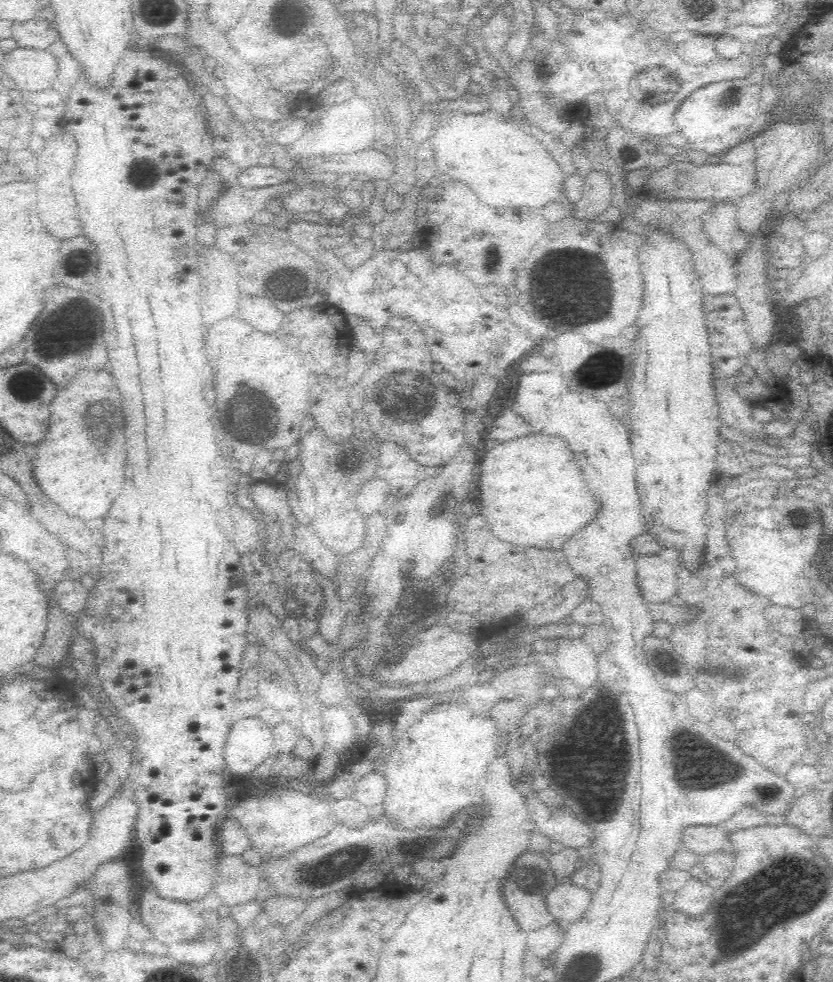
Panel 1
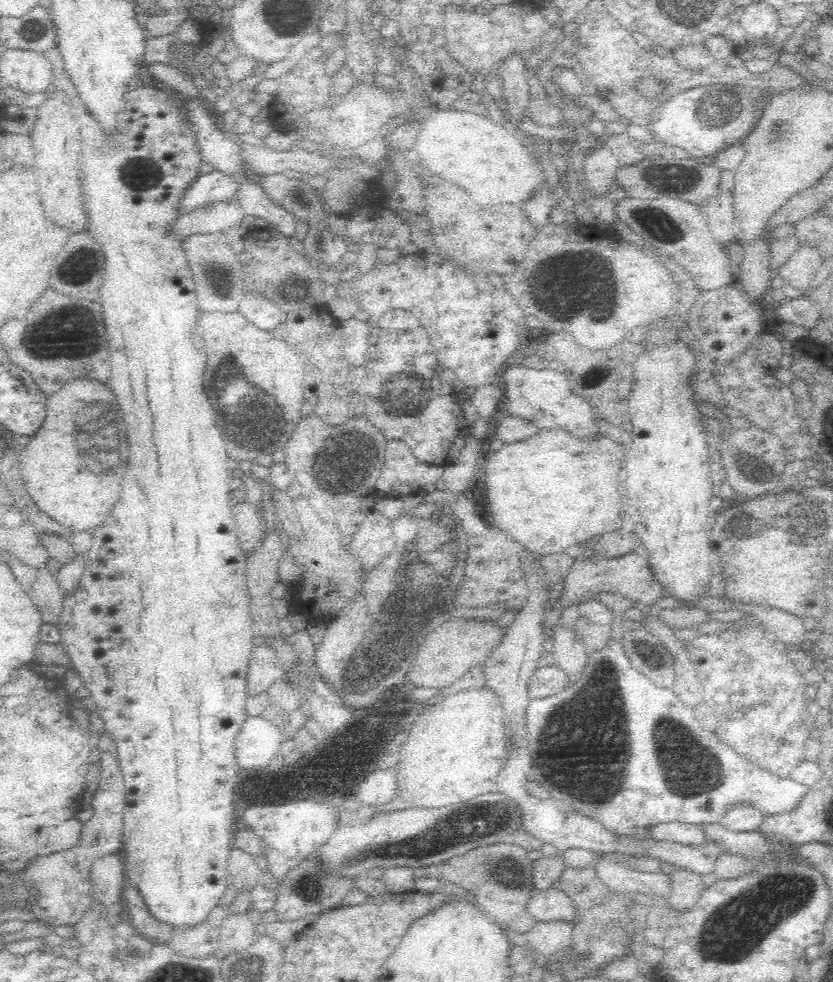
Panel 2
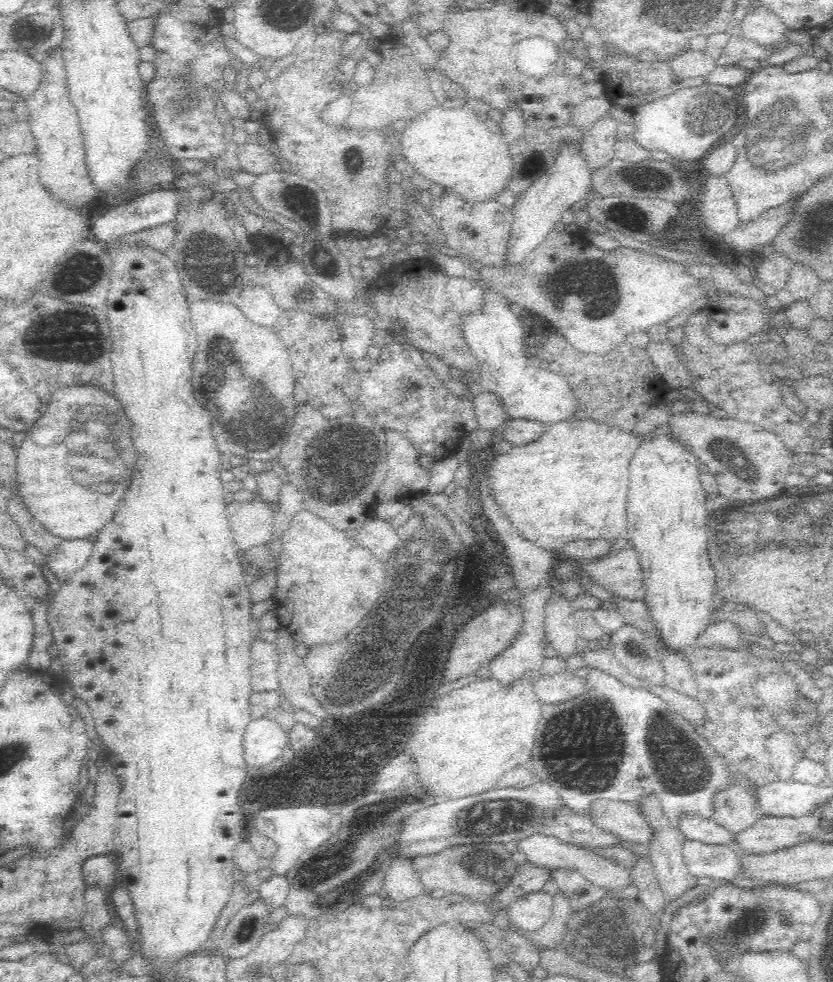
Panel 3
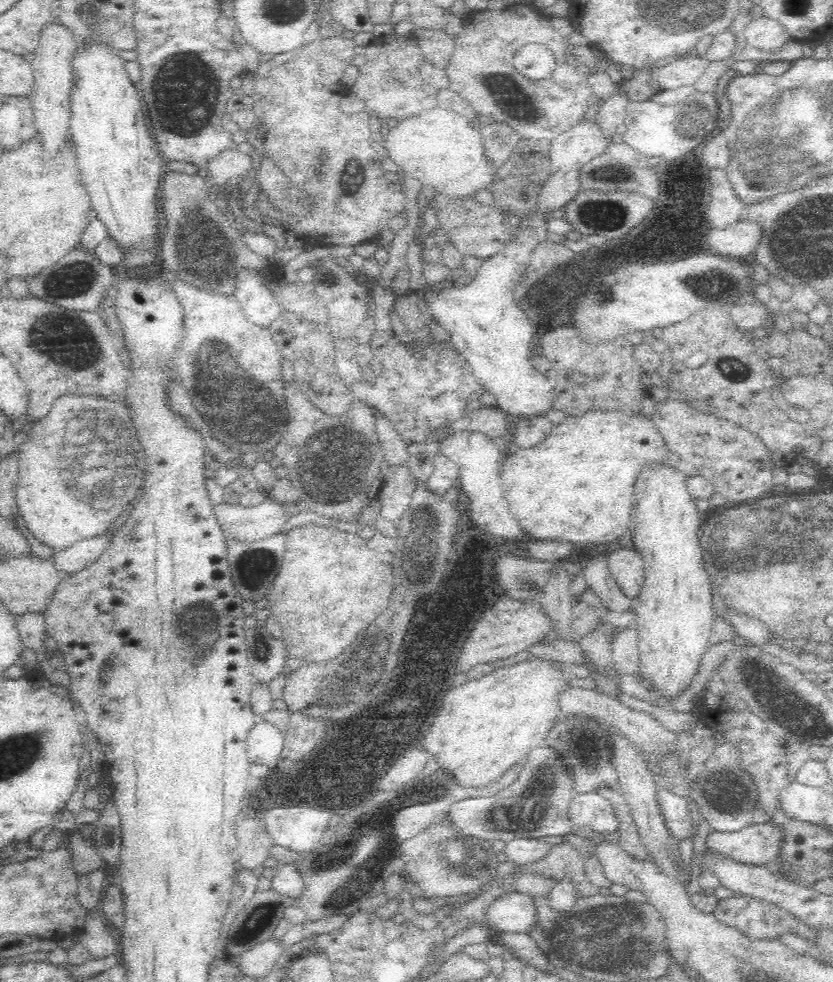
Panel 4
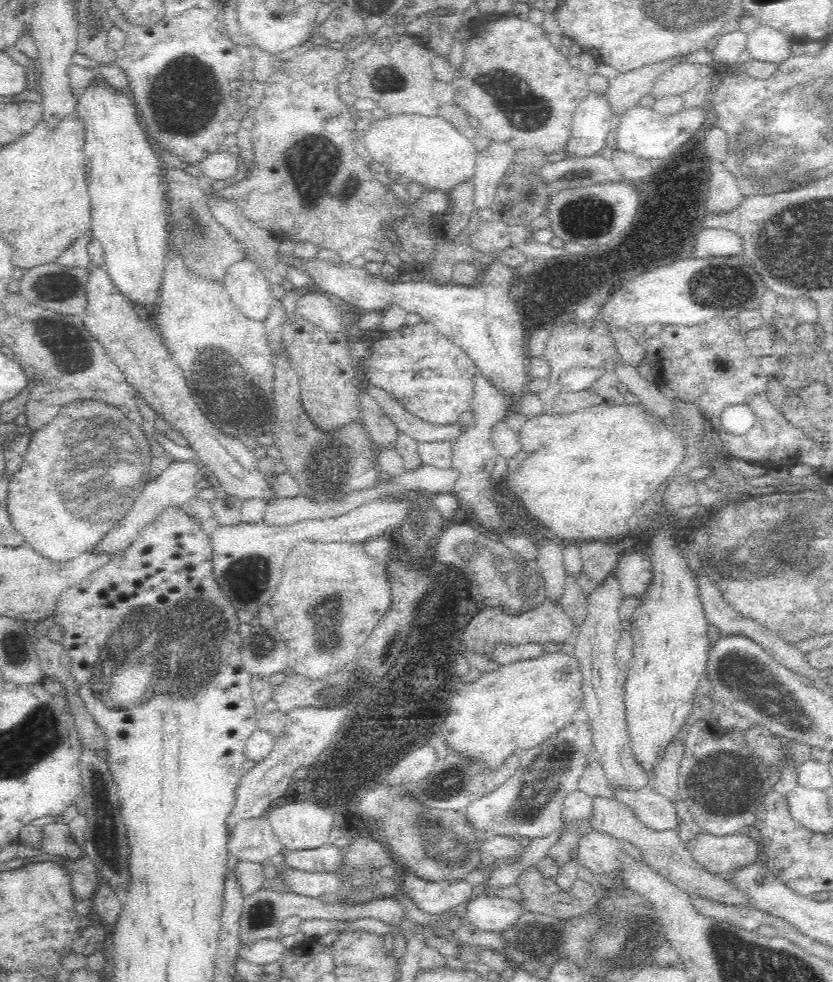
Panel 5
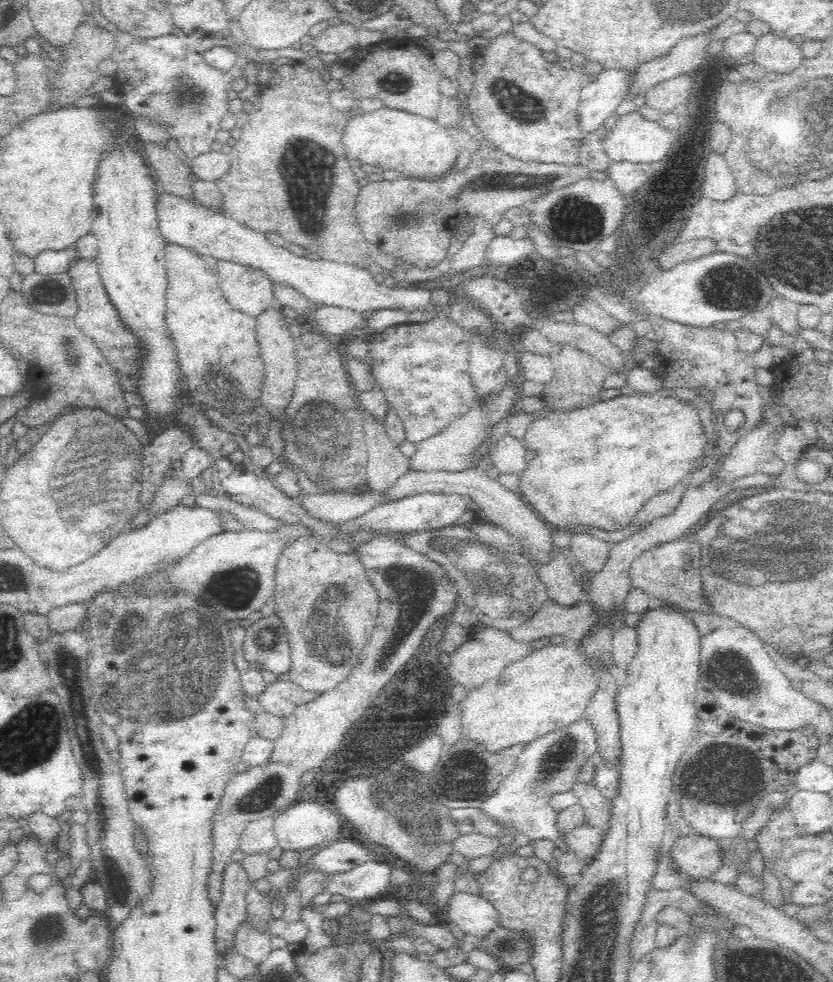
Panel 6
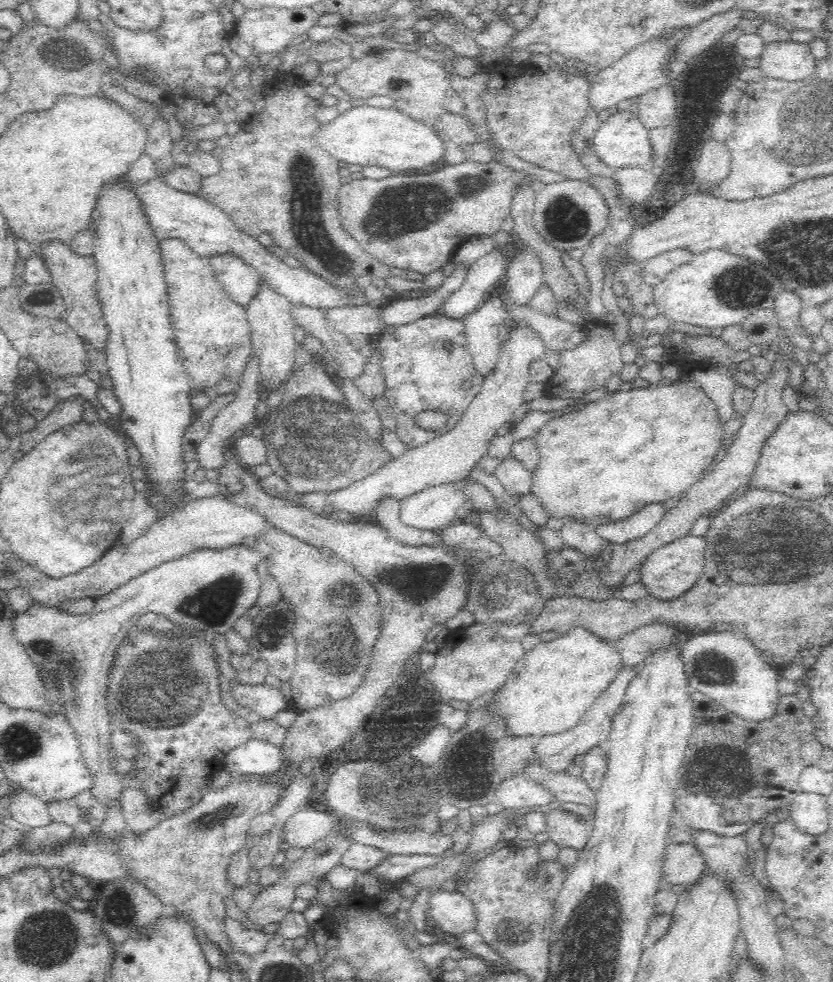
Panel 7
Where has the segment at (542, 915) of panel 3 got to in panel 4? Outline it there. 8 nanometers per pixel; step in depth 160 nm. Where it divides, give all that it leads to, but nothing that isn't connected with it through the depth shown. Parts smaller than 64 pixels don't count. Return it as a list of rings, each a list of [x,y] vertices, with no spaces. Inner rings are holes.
[[[514,891],[490,908],[493,932],[532,934],[540,922],[538,897]]]

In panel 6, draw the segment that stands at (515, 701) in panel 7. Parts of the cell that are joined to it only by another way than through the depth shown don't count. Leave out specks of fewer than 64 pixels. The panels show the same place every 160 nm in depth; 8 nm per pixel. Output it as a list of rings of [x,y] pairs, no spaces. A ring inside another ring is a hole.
[[[569,642],[558,645],[547,645],[533,654],[523,656],[517,662],[512,662],[504,671],[496,677],[482,682],[480,686],[474,686],[468,690],[462,702],[457,702],[460,708],[460,732],[462,738],[480,744],[488,753],[498,754],[516,744],[528,744],[534,742],[540,736],[546,736],[554,730],[560,730],[574,720],[578,720],[584,714],[584,708],[588,704],[588,698],[592,696],[596,688],[594,674],[588,662],[579,654],[575,646]]]

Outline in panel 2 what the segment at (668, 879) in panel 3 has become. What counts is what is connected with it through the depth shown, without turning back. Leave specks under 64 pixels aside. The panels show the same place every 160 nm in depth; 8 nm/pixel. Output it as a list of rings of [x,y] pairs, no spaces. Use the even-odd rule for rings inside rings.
[[[680,868],[669,876],[672,881],[671,894],[666,899],[671,907],[683,912],[693,909],[704,890],[711,886],[695,877],[691,870]]]

